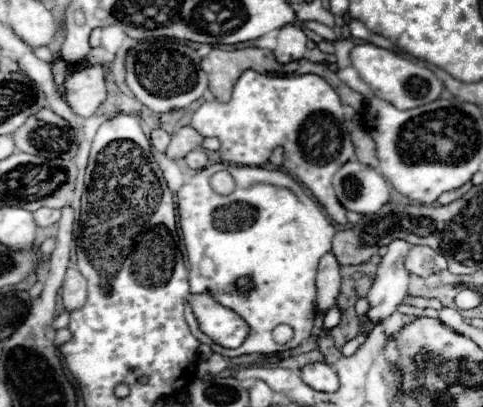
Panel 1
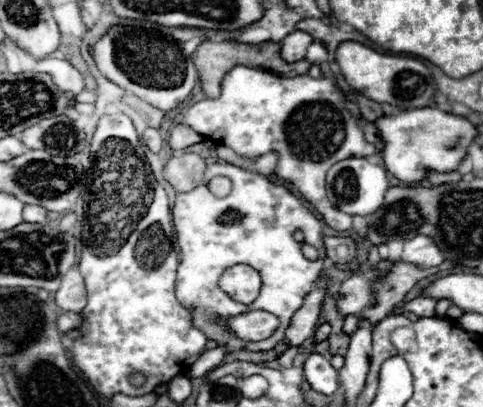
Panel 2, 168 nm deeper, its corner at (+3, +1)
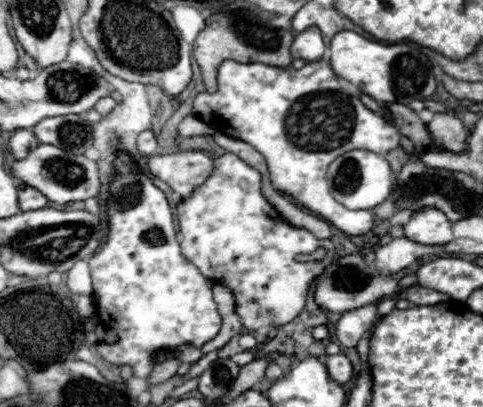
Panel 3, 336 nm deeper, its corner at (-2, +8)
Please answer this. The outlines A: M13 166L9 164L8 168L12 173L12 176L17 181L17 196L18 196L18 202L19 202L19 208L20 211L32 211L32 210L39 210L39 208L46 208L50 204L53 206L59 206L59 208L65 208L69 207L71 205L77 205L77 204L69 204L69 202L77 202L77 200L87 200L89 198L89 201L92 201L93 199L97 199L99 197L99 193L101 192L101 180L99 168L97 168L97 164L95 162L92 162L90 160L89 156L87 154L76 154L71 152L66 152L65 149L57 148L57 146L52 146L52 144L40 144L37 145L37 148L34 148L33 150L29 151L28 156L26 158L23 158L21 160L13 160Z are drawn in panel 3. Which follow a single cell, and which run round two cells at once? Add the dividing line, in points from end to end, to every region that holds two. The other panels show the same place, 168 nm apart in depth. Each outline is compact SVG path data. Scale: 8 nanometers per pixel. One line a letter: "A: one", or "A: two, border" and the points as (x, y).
A: two, border (17, 183), (22, 182), (35, 187), (47, 198), (49, 204)

